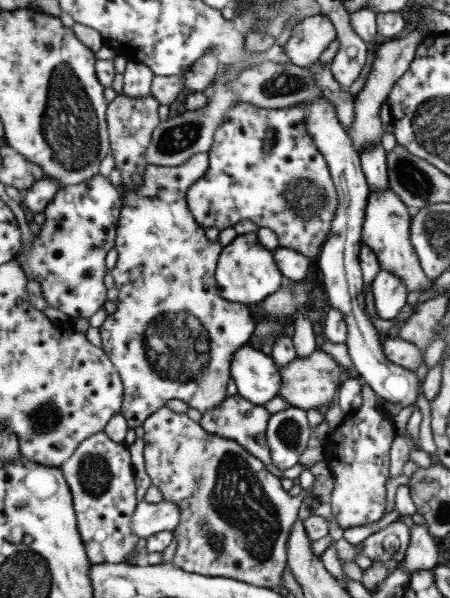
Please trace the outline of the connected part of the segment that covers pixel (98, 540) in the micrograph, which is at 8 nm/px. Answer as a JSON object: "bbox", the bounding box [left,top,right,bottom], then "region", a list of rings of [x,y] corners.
{"bbox":[59,431,139,564],"region":[[[101,431],[82,440],[73,454],[59,467],[72,497],[72,508],[76,517],[77,532],[80,535],[87,560],[90,564],[123,563],[127,553],[134,552],[139,537],[133,535],[130,520],[136,506],[135,485],[129,461],[128,447],[124,442],[116,443]]]}

